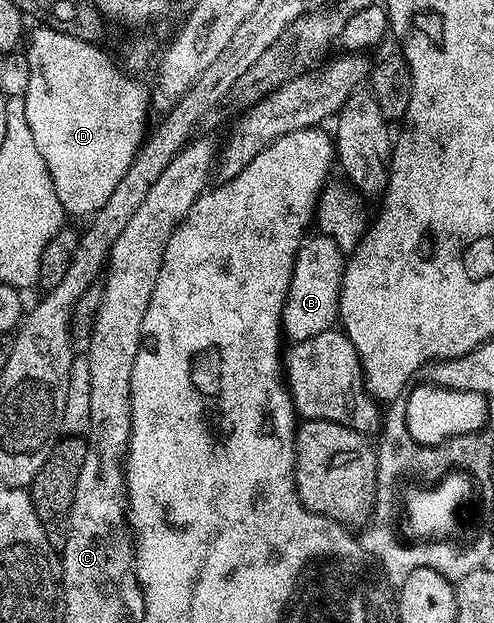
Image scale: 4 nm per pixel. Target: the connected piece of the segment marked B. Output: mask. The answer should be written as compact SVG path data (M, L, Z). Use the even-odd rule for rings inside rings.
M318 233L304 238L295 254L291 284L283 302L281 331L286 338L288 335L291 343L309 341L309 337L317 337L317 333L325 333L336 326L344 266L345 252L337 249L332 239Z

